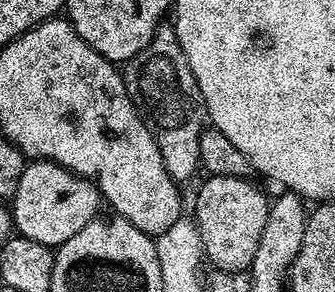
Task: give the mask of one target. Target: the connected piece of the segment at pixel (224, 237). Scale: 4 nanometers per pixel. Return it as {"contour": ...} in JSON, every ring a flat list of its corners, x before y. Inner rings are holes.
{"contour":[[207,176,197,195,193,221,199,230,200,240,208,261,220,272,243,274,257,254,257,242,265,230,269,196,266,196,251,178]]}

